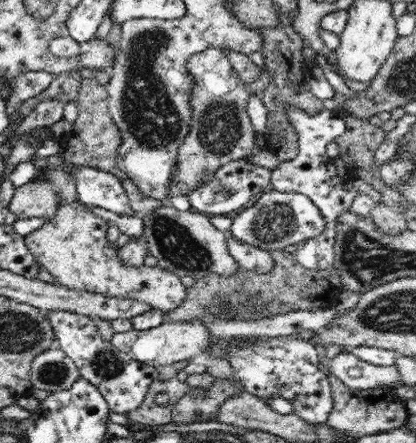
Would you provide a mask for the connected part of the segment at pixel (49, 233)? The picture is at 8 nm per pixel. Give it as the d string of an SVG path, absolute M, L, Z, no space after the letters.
M76 200L74 203L62 205L44 226L31 232L27 237L24 237L24 240L28 250L37 259L37 262L44 266L62 286L71 287L72 290L99 291L100 294L124 295L127 298L139 299L140 302L148 303L151 308L160 309L164 312L174 310L187 298L187 288L182 285L180 276L174 271L164 270L163 267L158 265L148 266L144 264L139 267L122 265L120 259L118 259L120 246L117 243L110 243L106 237L108 227L105 219L94 215L88 210L88 206L84 206L84 204Z

